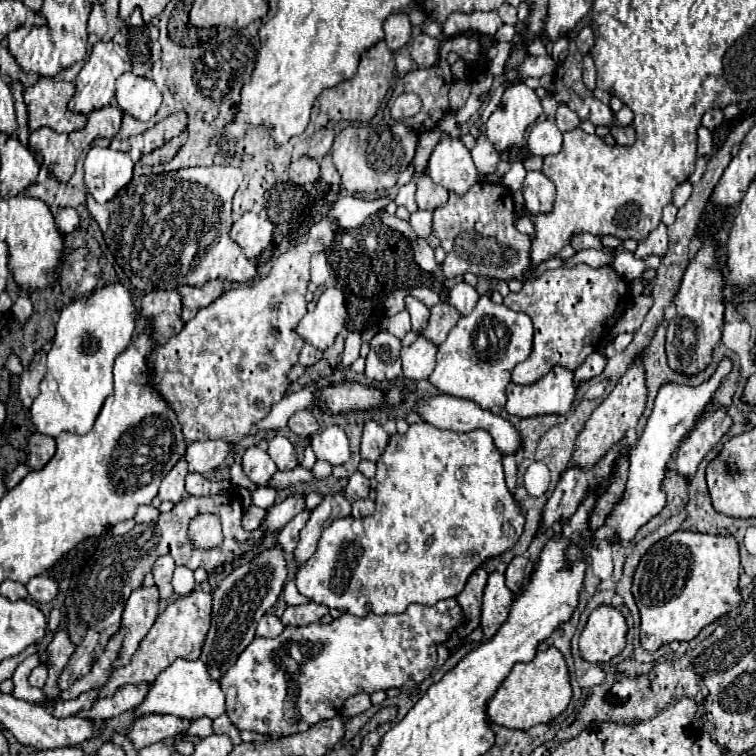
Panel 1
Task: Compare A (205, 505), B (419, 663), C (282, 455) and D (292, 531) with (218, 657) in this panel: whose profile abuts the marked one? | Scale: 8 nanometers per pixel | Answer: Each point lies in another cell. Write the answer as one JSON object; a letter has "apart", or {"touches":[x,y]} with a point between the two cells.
{"A":{"touches":[239,561]},"B":{"touches":[238,657]},"C":"apart","D":{"touches":[281,550]}}

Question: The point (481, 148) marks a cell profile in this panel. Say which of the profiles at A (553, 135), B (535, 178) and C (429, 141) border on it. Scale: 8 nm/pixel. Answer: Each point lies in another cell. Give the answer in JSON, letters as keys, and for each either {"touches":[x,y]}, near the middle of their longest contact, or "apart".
{"A":"apart","B":"apart","C":"apart"}

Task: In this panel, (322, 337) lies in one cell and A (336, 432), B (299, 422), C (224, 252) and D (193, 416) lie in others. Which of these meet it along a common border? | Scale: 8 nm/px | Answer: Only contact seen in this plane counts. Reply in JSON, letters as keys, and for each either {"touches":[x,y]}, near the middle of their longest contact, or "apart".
{"A":"apart","B":"apart","C":"apart","D":{"touches":[296,327]}}

